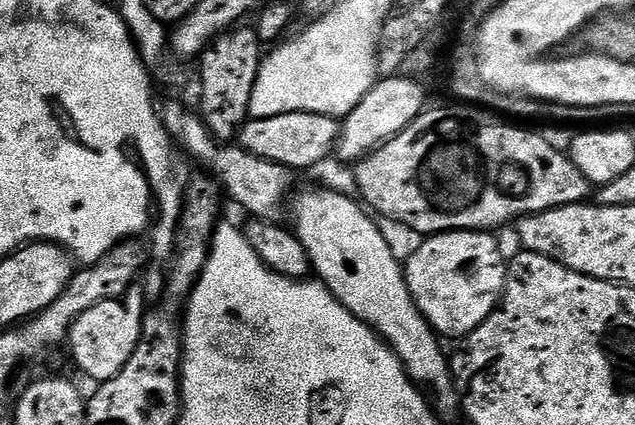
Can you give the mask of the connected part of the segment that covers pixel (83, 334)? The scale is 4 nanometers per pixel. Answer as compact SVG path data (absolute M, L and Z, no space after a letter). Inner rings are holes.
M134 287L124 297L115 301L104 301L91 311L83 311L79 319L71 327L67 338L67 350L73 361L93 380L93 383L115 379L127 367L127 359L131 359L131 351L139 343L141 321L147 312L146 294ZM145 296L145 297L144 297Z

